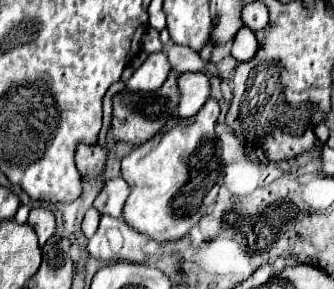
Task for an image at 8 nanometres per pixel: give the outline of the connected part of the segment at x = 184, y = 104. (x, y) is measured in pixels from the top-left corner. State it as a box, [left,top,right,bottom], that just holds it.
[178,72,210,118]

